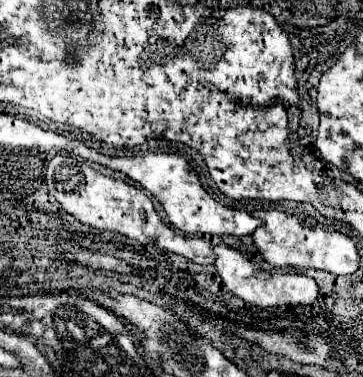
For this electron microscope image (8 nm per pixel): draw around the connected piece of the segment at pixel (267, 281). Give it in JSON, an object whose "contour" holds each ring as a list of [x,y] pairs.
{"contour":[[[218,245],[214,247],[216,253],[216,271],[222,277],[224,285],[242,301],[258,307],[280,307],[280,305],[308,305],[318,297],[318,285],[312,277],[300,273],[276,273],[276,271],[262,271],[252,259],[244,253],[228,247]]]}

